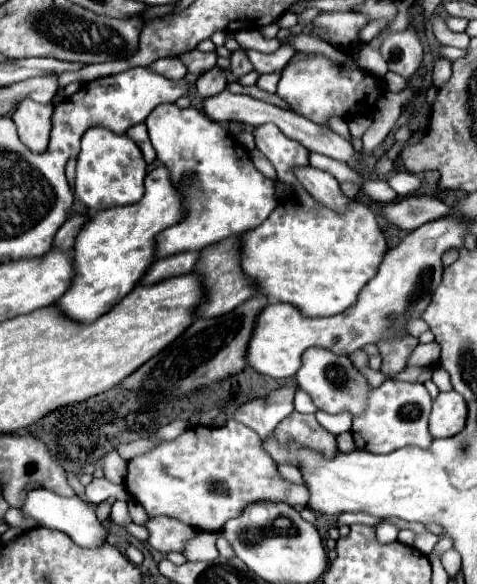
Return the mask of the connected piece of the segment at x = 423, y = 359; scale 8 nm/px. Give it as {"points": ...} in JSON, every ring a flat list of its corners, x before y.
{"points":[[431,343,431,345,417,345,413,355,409,357,409,365,417,365,417,367,431,367,439,361,439,353,441,353,441,347,437,343]]}

